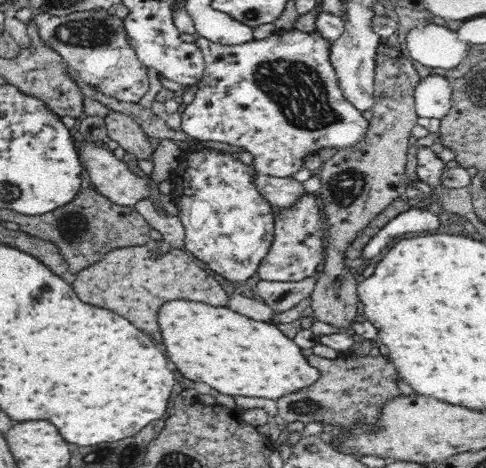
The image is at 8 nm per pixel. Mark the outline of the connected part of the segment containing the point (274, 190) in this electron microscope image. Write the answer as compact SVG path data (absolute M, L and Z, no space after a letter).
M255 172L254 184L258 192L275 208L285 209L305 192L304 185L290 177L273 177Z

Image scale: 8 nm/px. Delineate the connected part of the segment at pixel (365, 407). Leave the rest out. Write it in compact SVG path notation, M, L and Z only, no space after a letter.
M313 353L307 357L307 361L320 371L320 378L316 383L275 400L278 415L287 422L300 421L306 424L323 420L324 424L340 426L342 431L347 431L360 421L362 425L372 429L377 426L380 406L388 398L402 396L398 389L398 379L401 378L390 358L386 360L381 355L374 357L370 354L361 357L340 354L334 359L328 359Z

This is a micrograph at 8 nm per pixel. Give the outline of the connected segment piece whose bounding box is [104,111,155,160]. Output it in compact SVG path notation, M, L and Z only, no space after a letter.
M110 111L109 115L105 116L104 124L107 136L127 151L128 158L144 160L153 156L155 141L145 135L140 123L130 115Z

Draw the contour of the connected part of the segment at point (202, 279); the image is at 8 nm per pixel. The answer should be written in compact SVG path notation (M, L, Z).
M150 239L147 244L141 246L114 249L100 262L80 270L71 286L80 300L118 312L158 342L162 342L162 338L156 324L156 316L158 308L164 302L191 300L206 302L214 307L227 307L229 301L229 296L216 278L202 270L191 254L173 248L164 240Z

